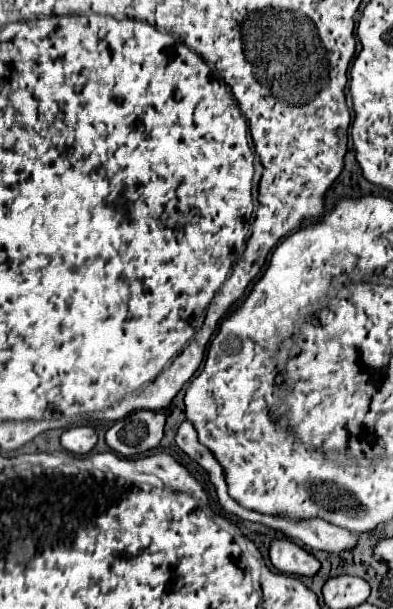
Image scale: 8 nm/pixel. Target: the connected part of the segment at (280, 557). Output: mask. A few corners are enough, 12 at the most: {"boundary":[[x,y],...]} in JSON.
{"boundary":[[274,539],[270,561],[290,575],[314,577],[320,561],[292,543]]}

